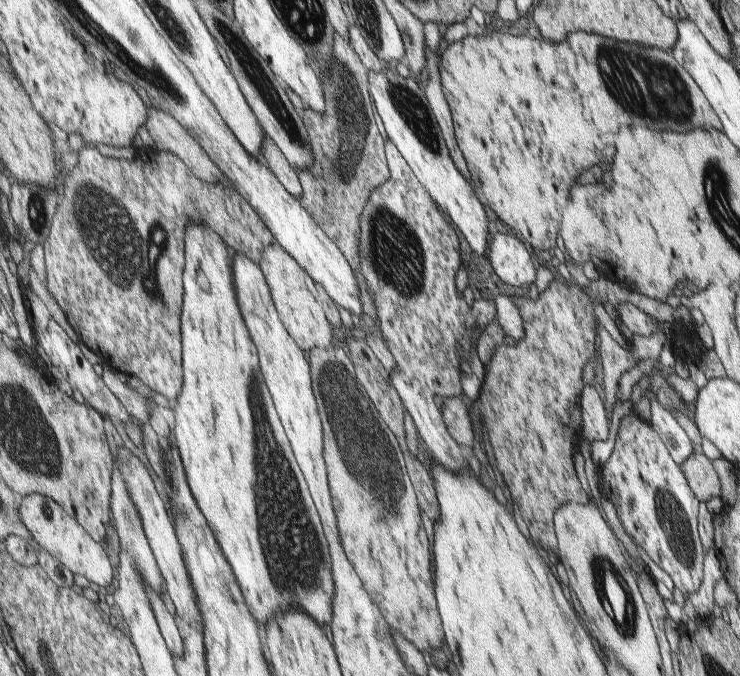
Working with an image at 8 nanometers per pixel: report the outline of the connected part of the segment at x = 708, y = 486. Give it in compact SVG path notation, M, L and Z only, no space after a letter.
M692 452L681 463L681 472L692 488L692 492L701 502L707 502L713 496L720 496L720 482L713 470L712 462L699 452Z

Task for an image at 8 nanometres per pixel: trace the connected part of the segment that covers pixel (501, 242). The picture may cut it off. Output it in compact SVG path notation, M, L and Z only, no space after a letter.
M492 230L489 262L493 272L505 284L521 288L535 282L535 268L529 247L514 234L508 236Z

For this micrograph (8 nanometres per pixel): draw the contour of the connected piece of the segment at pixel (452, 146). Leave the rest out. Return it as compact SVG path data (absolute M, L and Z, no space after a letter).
M426 47L424 49L425 49L425 68L428 74L428 79L425 82L425 84L422 85L422 87L427 99L427 104L430 106L431 112L433 113L433 116L435 117L435 120L439 125L439 130L441 131L443 140L445 141L445 146L449 151L449 158L451 158L451 162L455 163L455 165L459 168L460 173L471 183L472 181L469 179L469 175L467 174L468 170L465 164L465 160L455 140L454 124L452 121L451 111L449 110L449 106L447 106L445 96L443 96L443 92L441 90L441 82L439 76L439 62L441 62L441 60L439 60L439 56L441 56L441 51L440 49L436 51L430 51Z

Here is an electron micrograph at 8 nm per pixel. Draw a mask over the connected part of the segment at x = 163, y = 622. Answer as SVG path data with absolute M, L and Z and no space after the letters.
M147 584L147 594L149 595L149 600L152 602L153 610L156 611L156 617L161 632L163 633L173 656L175 659L182 657L183 654L185 654L185 646L181 632L176 623L176 615L171 614L171 612L167 610L167 606L165 606L165 602L161 600L159 592L153 590L149 584Z

